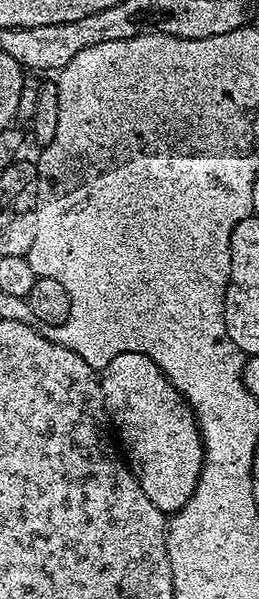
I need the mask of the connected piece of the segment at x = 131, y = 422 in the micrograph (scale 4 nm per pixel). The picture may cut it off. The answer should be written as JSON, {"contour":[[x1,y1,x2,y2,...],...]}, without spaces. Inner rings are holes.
{"contour":[[118,354,118,358,99,373,106,415,114,425,117,437,124,439,128,447,126,463,136,476,138,486,142,486,142,494,158,506,166,514,182,510,186,502,190,502,190,494,194,494,194,486,200,477,204,461,204,443,200,437,200,428,196,425,196,416,184,395,170,383,166,374,146,354]]}

